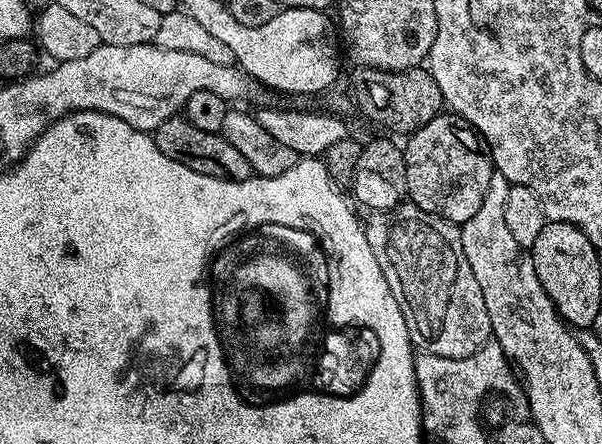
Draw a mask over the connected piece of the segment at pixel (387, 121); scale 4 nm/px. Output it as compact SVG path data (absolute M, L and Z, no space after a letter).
M424 67L408 68L402 72L384 72L378 68L352 69L349 76L349 92L357 103L357 108L373 124L386 128L386 133L405 132L412 134L418 132L431 118L442 115L443 101L441 91L433 75Z

